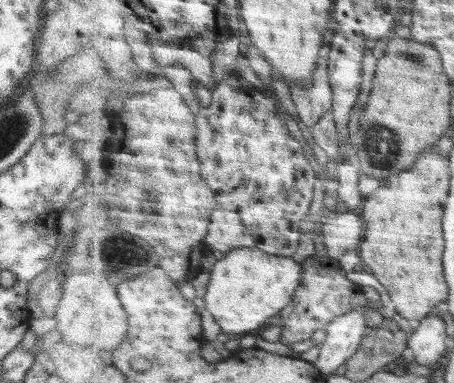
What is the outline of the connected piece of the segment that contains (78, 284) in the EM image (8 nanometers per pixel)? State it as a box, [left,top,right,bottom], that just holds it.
[55,272,129,349]

